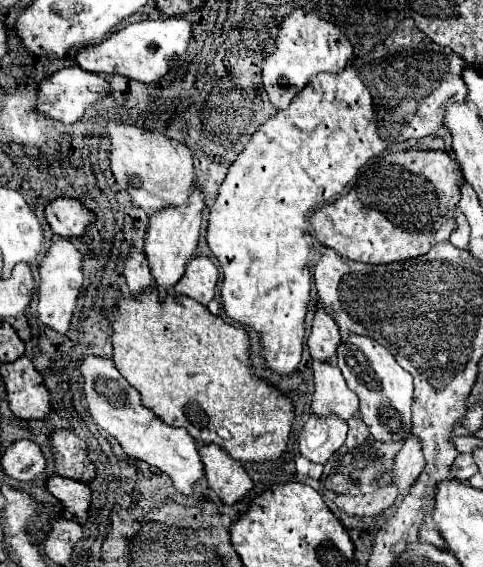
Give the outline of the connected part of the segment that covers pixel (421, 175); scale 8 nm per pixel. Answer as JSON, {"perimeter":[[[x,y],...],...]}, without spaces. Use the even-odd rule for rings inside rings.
{"perimeter":[[[410,149],[400,153],[378,155],[358,171],[358,177],[354,179],[350,191],[334,203],[316,209],[310,217],[310,223],[316,233],[316,239],[322,245],[336,249],[342,257],[352,261],[380,265],[418,257],[428,253],[434,243],[446,241],[450,237],[454,229],[452,211],[454,205],[458,205],[460,201],[460,179],[462,171],[456,159],[452,159],[446,151]]]}

